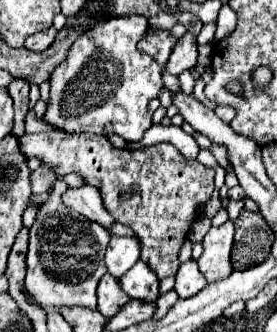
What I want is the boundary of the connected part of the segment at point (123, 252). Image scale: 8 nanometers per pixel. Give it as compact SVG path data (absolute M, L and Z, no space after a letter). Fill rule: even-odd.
M112 236L104 262L110 276L120 280L140 260L140 242L136 238Z

